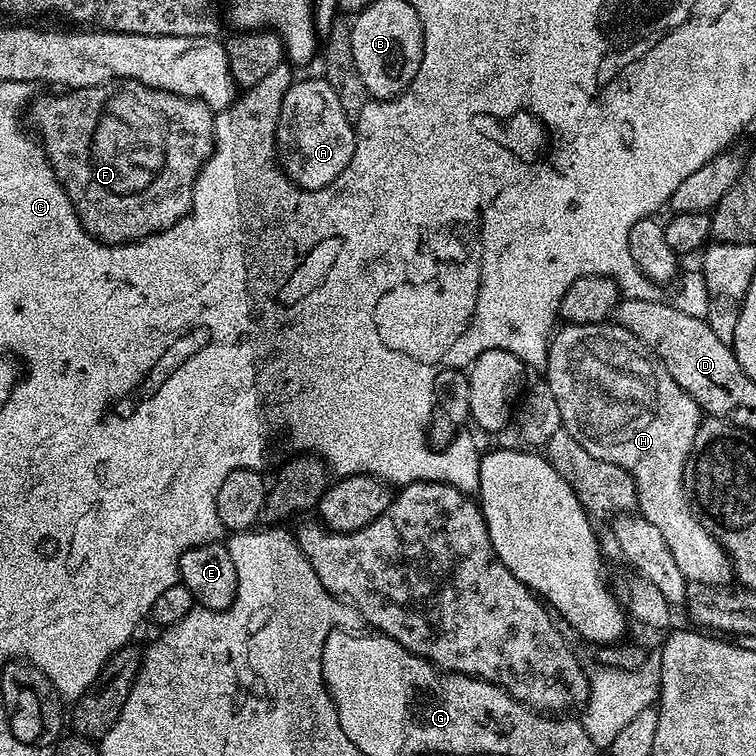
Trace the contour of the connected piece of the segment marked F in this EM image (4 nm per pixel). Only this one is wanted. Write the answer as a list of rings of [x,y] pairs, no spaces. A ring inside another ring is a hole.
[[[112,80],[109,84],[99,84],[89,88],[74,88],[59,93],[61,96],[44,96],[33,99],[32,124],[36,127],[35,135],[42,145],[44,153],[48,155],[50,166],[56,172],[60,185],[66,190],[82,226],[96,240],[104,244],[132,244],[136,240],[146,238],[155,232],[161,232],[164,228],[174,226],[192,208],[192,191],[196,175],[200,172],[208,157],[212,155],[216,143],[216,121],[212,109],[208,108],[200,100],[189,96],[179,96],[173,92],[154,90],[145,84],[139,84],[133,80]]]

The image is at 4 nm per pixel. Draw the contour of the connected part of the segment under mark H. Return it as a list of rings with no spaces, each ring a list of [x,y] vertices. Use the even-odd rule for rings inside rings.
[[[618,323],[564,324],[548,345],[547,372],[546,382],[550,390],[554,390],[554,398],[558,398],[563,431],[576,437],[576,441],[586,446],[594,458],[614,462],[634,478],[639,515],[658,526],[685,580],[696,586],[731,585],[734,580],[732,559],[709,534],[686,487],[686,469],[690,464],[694,438],[700,429],[702,409],[686,390],[682,390],[682,386],[678,386],[678,382],[674,382],[664,363],[638,337],[630,334],[630,330]]]

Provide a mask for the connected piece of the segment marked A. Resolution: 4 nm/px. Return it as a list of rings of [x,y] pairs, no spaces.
[[[297,79],[286,90],[282,98],[282,110],[276,123],[276,151],[278,163],[284,169],[284,173],[300,188],[309,188],[311,192],[319,188],[330,186],[346,170],[350,158],[354,158],[356,149],[357,129],[353,121],[342,110],[342,102],[338,102],[336,90],[323,80],[300,80]]]

